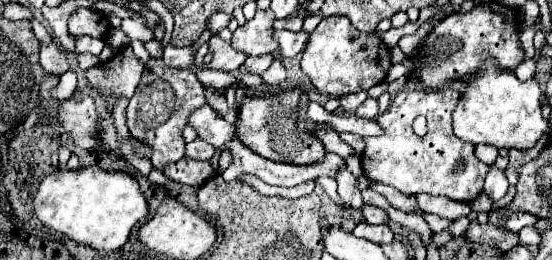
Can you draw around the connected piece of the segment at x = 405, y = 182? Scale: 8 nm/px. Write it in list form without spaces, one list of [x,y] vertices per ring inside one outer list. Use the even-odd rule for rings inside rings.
[[[451,87],[435,91],[409,91],[403,89],[389,105],[385,113],[379,113],[375,121],[383,129],[377,137],[363,137],[365,151],[361,155],[363,173],[371,181],[393,185],[405,195],[445,195],[453,201],[471,201],[483,191],[483,181],[489,165],[475,157],[471,143],[459,141],[451,129],[451,113],[461,93]],[[417,115],[425,115],[429,131],[425,137],[413,133],[411,125]]]

